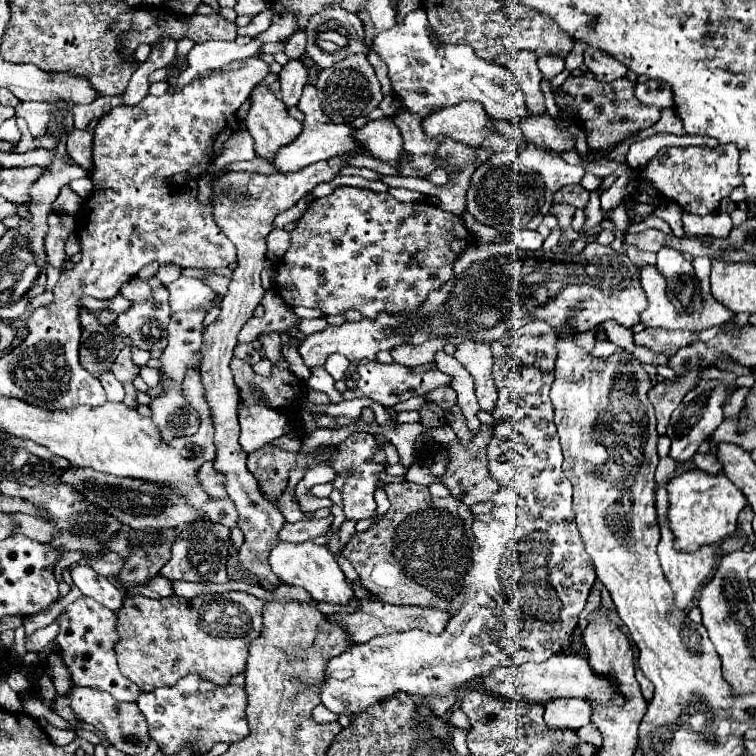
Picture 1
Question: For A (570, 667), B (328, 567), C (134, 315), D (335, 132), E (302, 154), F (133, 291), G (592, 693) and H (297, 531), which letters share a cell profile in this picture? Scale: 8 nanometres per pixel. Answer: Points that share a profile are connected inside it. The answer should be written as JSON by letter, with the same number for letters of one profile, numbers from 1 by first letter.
{"A":1,"B":2,"C":3,"D":4,"E":4,"F":5,"G":1,"H":6}

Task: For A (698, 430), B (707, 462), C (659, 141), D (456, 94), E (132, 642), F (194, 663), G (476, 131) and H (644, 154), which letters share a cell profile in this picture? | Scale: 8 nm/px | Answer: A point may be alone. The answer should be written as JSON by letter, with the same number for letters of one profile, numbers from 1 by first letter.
{"A":1,"B":2,"C":3,"D":4,"E":5,"F":5,"G":6,"H":3}

